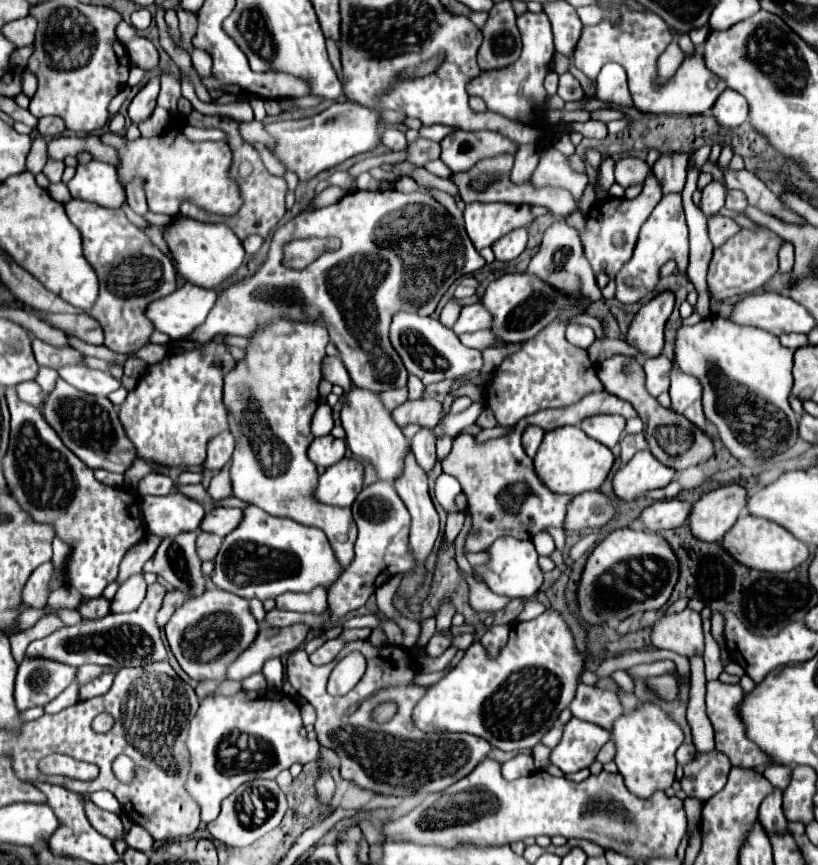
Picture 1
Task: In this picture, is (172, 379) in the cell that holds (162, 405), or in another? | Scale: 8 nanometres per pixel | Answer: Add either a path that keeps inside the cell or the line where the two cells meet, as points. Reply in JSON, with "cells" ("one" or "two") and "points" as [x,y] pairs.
{"cells":"one","points":[[163,405]]}

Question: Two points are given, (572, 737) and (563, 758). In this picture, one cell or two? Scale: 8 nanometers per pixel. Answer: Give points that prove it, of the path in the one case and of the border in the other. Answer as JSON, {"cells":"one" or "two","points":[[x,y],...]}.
{"cells":"one","points":[[567,741]]}

